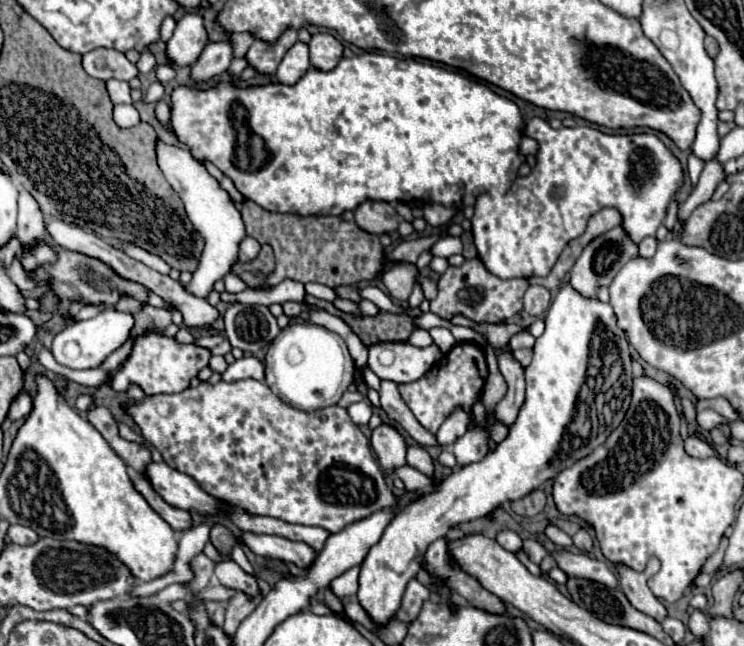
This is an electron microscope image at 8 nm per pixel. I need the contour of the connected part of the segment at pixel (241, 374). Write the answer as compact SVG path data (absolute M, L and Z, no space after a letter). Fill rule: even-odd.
M244 356L236 362L232 362L226 372L222 372L222 380L224 382L236 382L236 380L244 380L244 378L254 378L254 380L262 380L264 372L262 372L262 362L256 356Z

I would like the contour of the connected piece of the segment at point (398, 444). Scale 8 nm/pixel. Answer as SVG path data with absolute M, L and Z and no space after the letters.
M380 424L376 430L372 430L370 438L372 452L376 454L378 466L392 476L392 472L406 464L406 444L404 438L396 432L396 428Z

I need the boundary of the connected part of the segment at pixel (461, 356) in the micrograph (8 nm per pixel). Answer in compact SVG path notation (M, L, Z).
M458 342L438 364L434 364L434 368L430 372L426 372L422 378L418 378L416 382L410 384L398 384L398 392L402 396L402 400L406 402L406 406L412 410L412 414L416 416L416 420L420 424L426 424L426 428L432 432L434 424L434 434L438 432L440 424L456 410L462 408L464 412L470 414L470 424L468 428L474 428L474 416L472 416L472 406L478 402L478 398L482 396L484 384L488 378L488 366L486 366L486 356L482 346L472 344L472 342Z

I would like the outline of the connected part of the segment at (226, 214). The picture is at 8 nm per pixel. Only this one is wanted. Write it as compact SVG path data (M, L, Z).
M158 140L156 154L158 154L158 166L164 172L164 178L174 188L174 192L182 198L192 226L204 238L204 252L200 256L198 268L194 270L192 280L184 284L184 288L192 296L208 298L208 294L214 288L214 282L222 280L232 270L232 266L238 262L238 246L248 236L240 210L234 206L234 202L230 200L228 192L220 186L220 182L208 174L204 164L196 160L190 150L182 150L182 148L176 148L176 146L170 146Z

